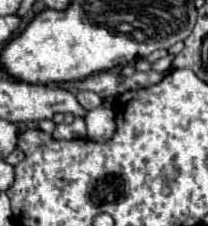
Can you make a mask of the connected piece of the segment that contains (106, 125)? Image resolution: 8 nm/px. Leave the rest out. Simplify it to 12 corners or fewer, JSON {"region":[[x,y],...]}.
{"region":[[113,108],[87,112],[91,140],[105,142],[115,134]]}

